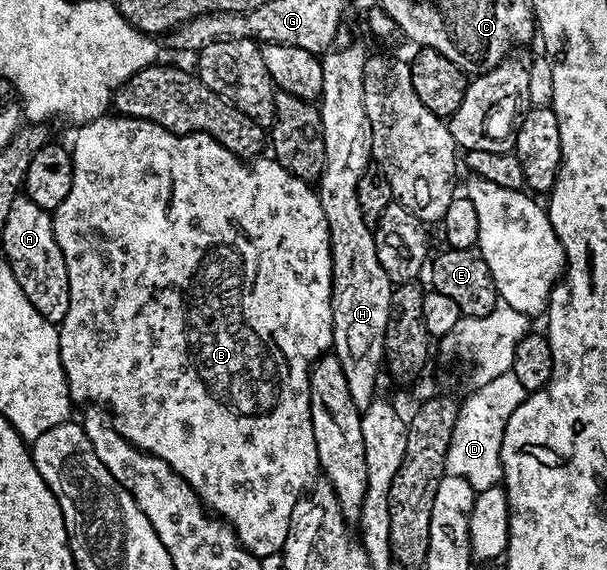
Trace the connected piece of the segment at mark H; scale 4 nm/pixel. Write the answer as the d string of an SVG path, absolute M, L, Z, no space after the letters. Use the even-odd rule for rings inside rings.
M358 48L338 49L327 51L321 57L324 84L321 85L322 95L319 98L318 107L324 136L325 168L322 170L322 177L318 180L317 195L321 208L324 210L325 219L328 221L333 262L332 353L340 362L353 404L361 412L366 410L368 404L373 402L376 396L374 390L378 370L380 374L385 357L385 337L394 283L380 265L379 257L376 255L374 233L364 224L357 198L358 180L369 169L372 162L371 126L368 124L363 98L363 65L366 63L367 55Z

